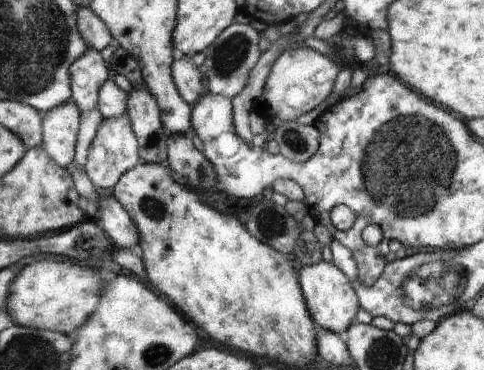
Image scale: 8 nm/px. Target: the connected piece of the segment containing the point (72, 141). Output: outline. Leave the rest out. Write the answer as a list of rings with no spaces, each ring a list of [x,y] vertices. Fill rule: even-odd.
[[[65,102],[44,113],[44,144],[41,148],[64,168],[73,164],[78,126],[80,112],[74,102]]]

